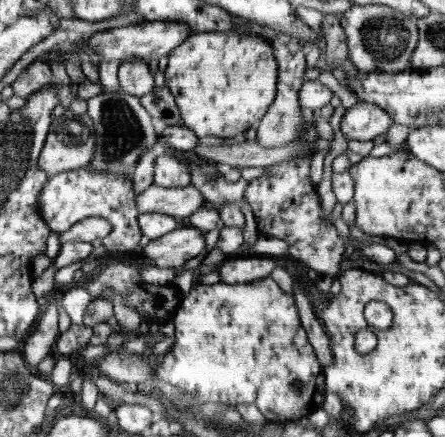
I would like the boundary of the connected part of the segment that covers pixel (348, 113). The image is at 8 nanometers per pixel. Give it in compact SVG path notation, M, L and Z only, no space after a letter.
M357 102L345 111L340 127L347 141L369 142L379 134L386 134L392 124L391 116L383 108L369 102Z

